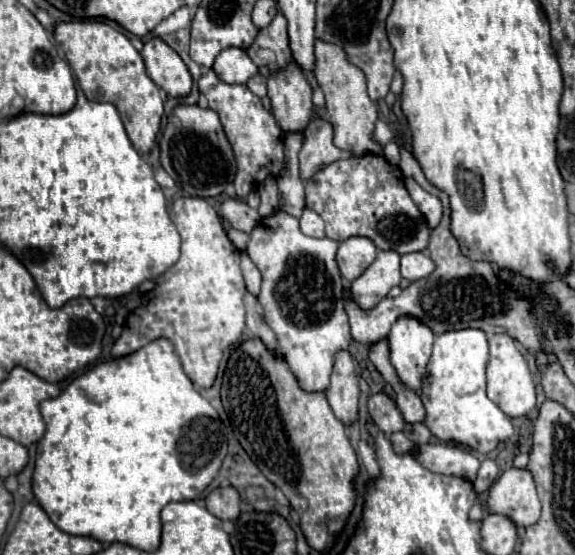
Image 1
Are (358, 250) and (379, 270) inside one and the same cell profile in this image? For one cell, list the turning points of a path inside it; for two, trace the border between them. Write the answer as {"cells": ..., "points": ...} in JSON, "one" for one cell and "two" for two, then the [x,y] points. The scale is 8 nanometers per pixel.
{"cells":"two","points":[[348,285],[352,284],[352,281],[358,279],[370,267],[376,258],[377,250]]}

